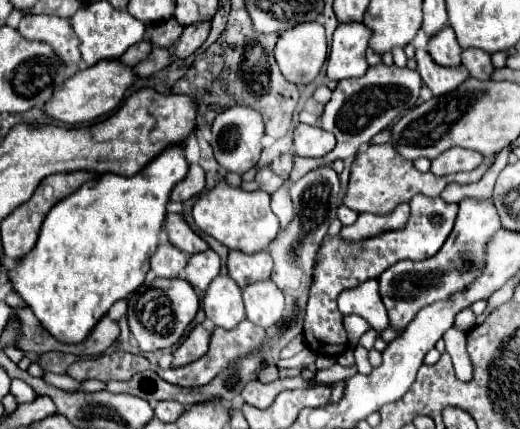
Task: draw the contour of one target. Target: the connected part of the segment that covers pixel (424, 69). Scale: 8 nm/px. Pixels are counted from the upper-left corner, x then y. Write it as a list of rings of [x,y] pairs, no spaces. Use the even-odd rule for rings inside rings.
[[[416,50],[416,62],[418,62],[418,72],[422,76],[422,82],[432,90],[434,96],[456,90],[456,86],[460,86],[460,82],[468,78],[468,70],[464,66],[458,68],[438,66],[426,50]]]

